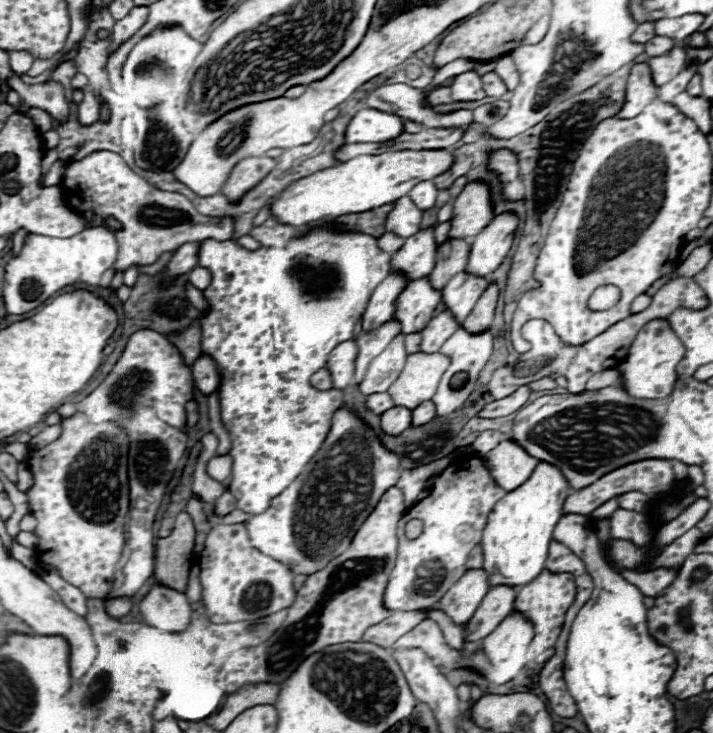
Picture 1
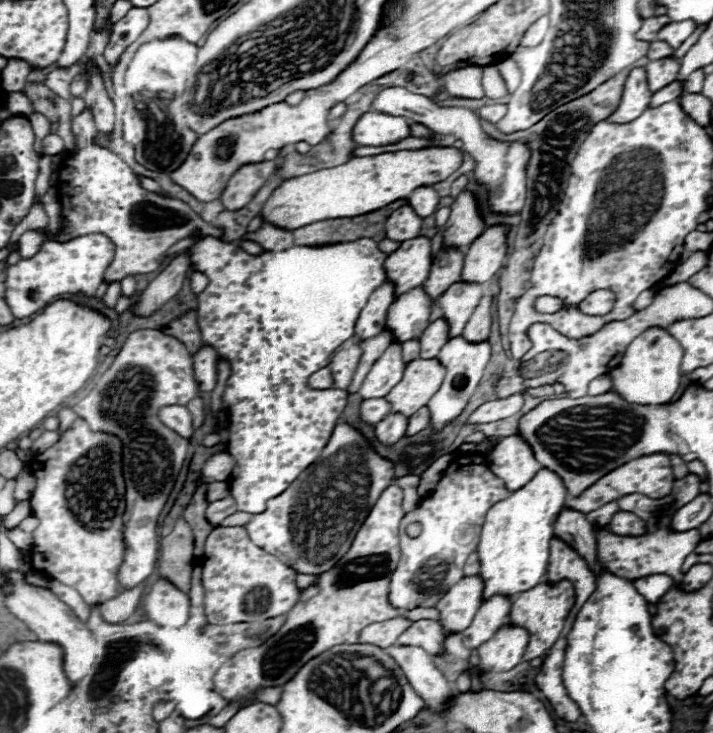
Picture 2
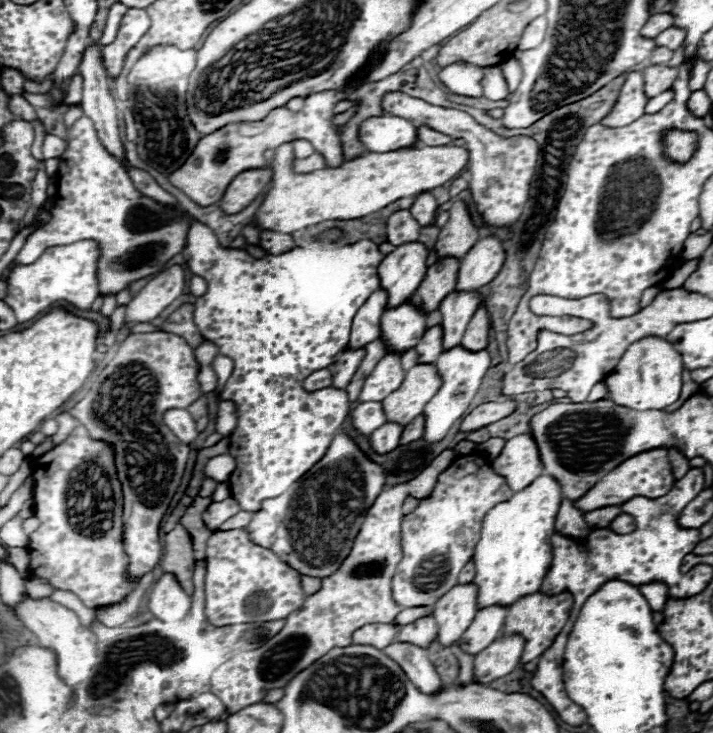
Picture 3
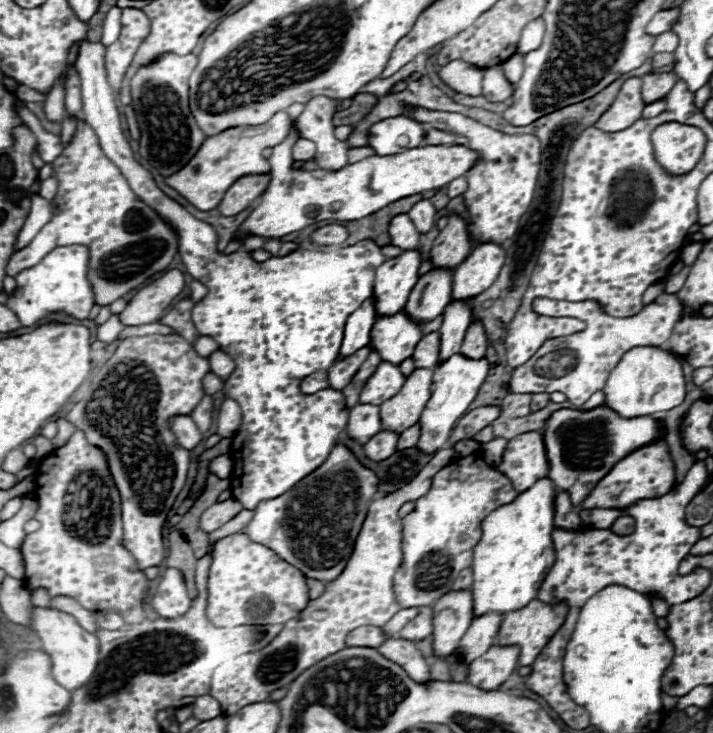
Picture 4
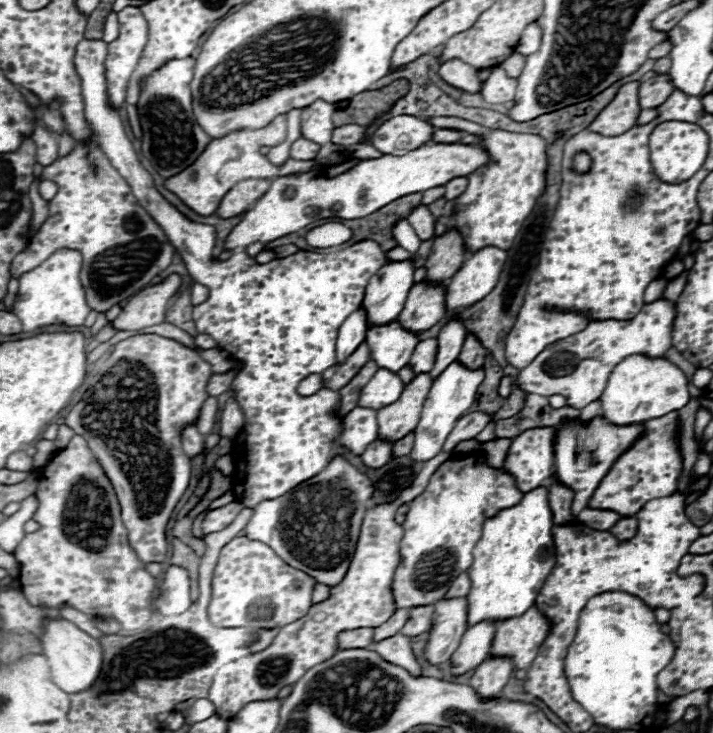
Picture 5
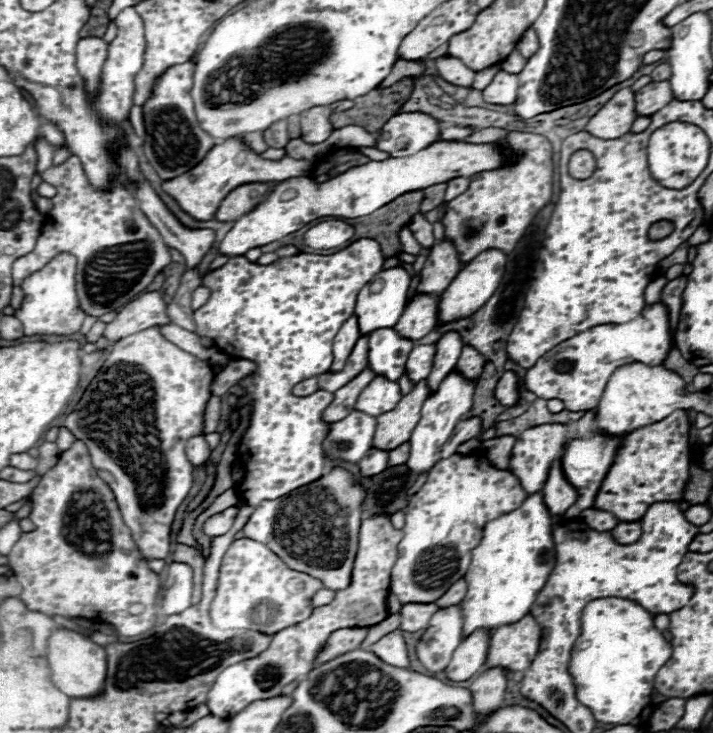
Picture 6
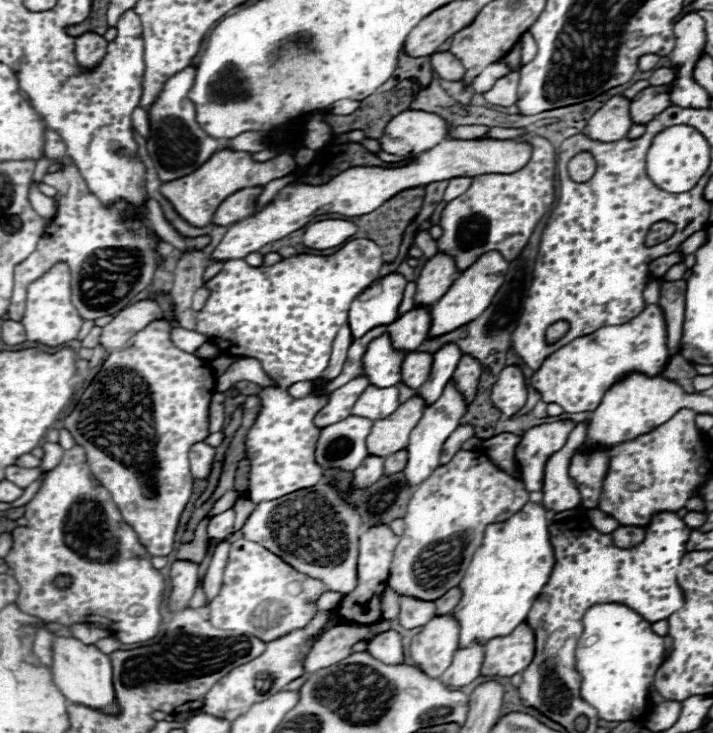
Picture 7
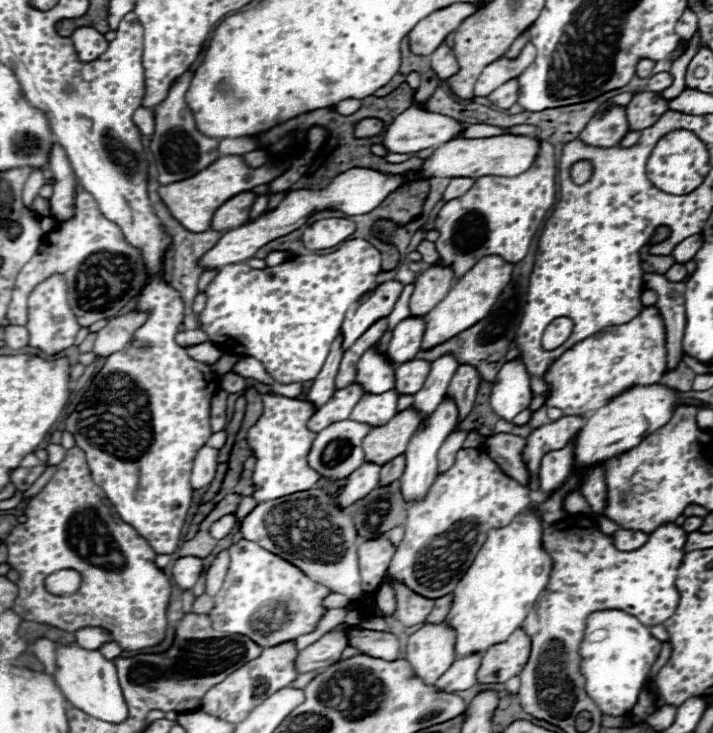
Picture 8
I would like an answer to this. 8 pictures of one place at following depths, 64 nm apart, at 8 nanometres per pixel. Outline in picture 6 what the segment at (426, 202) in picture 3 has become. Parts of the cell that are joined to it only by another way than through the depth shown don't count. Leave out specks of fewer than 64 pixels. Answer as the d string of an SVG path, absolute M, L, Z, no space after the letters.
M414 214L414 220L410 220L408 228L412 230L412 236L416 238L416 242L422 246L422 248L432 248L436 244L434 236L432 236L432 224L426 222L426 218L422 214Z

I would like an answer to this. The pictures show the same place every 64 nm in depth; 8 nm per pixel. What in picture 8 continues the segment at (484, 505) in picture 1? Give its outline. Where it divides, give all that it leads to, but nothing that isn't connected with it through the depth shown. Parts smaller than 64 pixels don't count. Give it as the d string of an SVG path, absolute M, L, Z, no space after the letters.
M462 448L456 454L454 466L446 474L440 474L436 478L426 500L408 506L406 534L390 562L390 568L388 568L390 578L404 580L408 588L422 594L424 598L440 598L450 594L460 582L460 578L466 574L466 570L472 566L474 556L486 542L488 532L494 528L508 526L514 520L514 516L518 516L528 506L530 506L530 490L526 486L520 486L518 482L502 474L502 470L496 466L494 460L490 460L490 456L484 450Z

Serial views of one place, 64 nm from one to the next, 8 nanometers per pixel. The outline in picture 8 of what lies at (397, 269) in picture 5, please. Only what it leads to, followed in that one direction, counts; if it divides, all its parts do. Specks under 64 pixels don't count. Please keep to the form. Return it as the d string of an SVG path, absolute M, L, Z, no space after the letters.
M388 280L372 290L364 300L354 302L346 312L342 322L342 338L346 338L346 350L352 346L376 320L388 316L402 292L402 284L396 280Z

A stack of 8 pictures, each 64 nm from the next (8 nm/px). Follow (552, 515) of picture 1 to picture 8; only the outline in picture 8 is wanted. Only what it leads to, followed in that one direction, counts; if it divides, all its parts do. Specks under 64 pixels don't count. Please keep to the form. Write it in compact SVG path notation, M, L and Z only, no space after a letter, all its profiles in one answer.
M532 512L518 514L506 528L490 530L482 550L476 554L470 570L454 588L454 606L446 616L446 626L456 632L456 656L484 654L490 646L506 642L520 628L536 598L548 584L552 560L542 550L542 522Z

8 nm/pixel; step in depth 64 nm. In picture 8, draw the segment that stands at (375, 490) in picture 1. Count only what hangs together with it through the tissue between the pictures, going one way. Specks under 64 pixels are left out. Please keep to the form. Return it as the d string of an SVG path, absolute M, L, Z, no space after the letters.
M320 488L290 494L286 498L260 502L240 524L240 534L246 540L274 552L292 562L314 582L332 592L348 596L352 602L362 600L362 580L358 572L358 534L352 518L342 512L334 500Z

